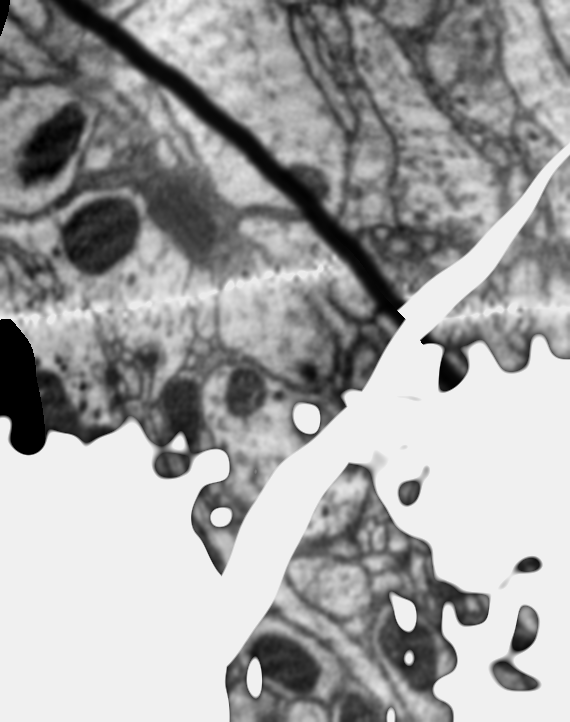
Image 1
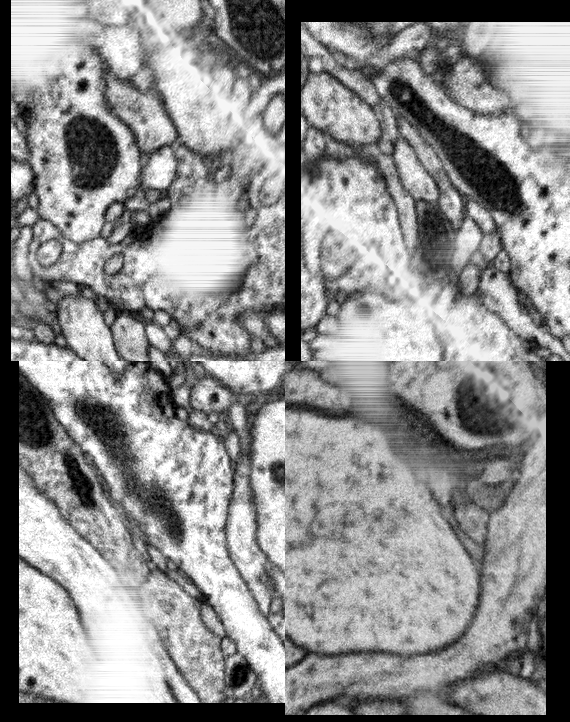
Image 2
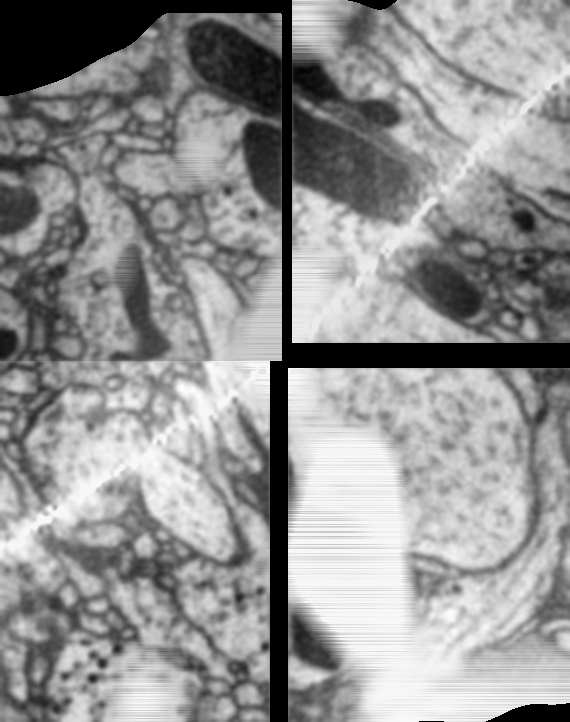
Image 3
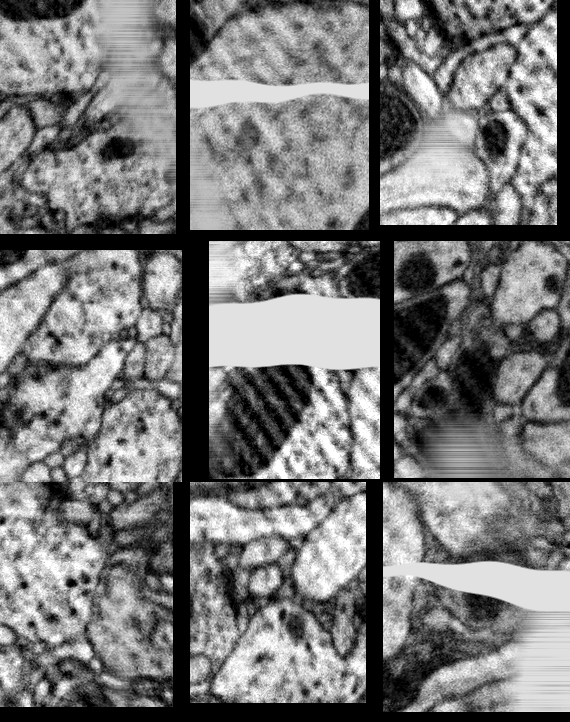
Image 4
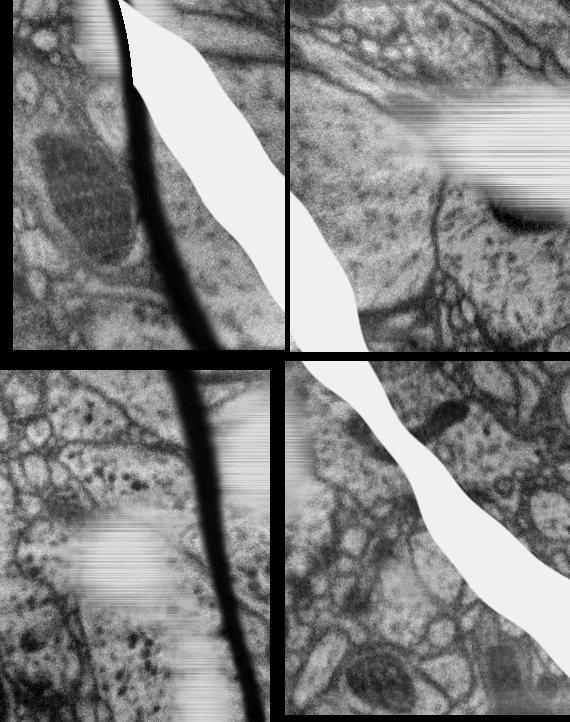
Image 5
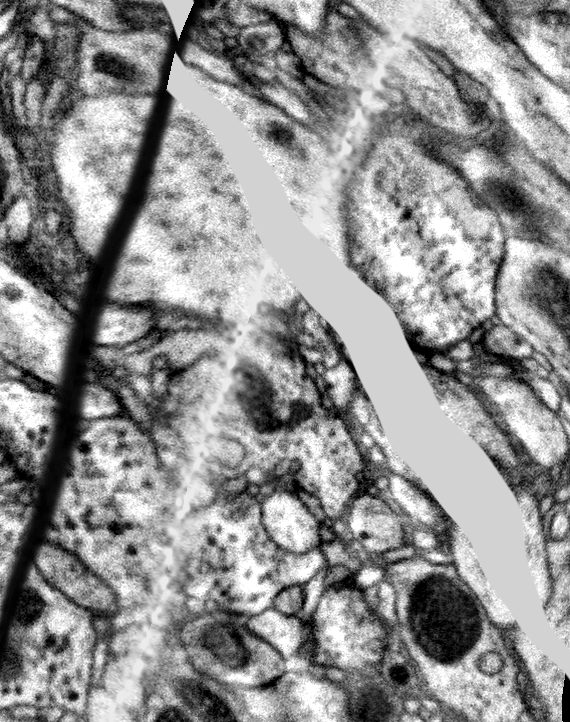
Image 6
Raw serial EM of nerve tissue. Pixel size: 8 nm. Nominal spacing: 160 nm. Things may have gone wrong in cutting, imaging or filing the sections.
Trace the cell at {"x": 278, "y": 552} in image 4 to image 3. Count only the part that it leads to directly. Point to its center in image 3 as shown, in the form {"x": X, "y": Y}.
{"x": 195, "y": 395}

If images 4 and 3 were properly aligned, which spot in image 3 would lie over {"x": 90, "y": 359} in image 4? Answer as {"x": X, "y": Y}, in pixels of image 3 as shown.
{"x": 206, "y": 637}

